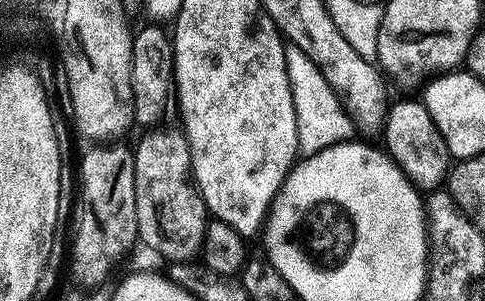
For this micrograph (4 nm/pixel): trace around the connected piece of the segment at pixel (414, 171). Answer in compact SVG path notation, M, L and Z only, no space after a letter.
M401 99L392 104L389 112L385 114L385 130L383 140L385 139L384 150L397 163L401 173L418 189L437 189L446 182L449 168L451 166L451 156L435 121L431 119L431 113L427 113L424 102L413 99Z

